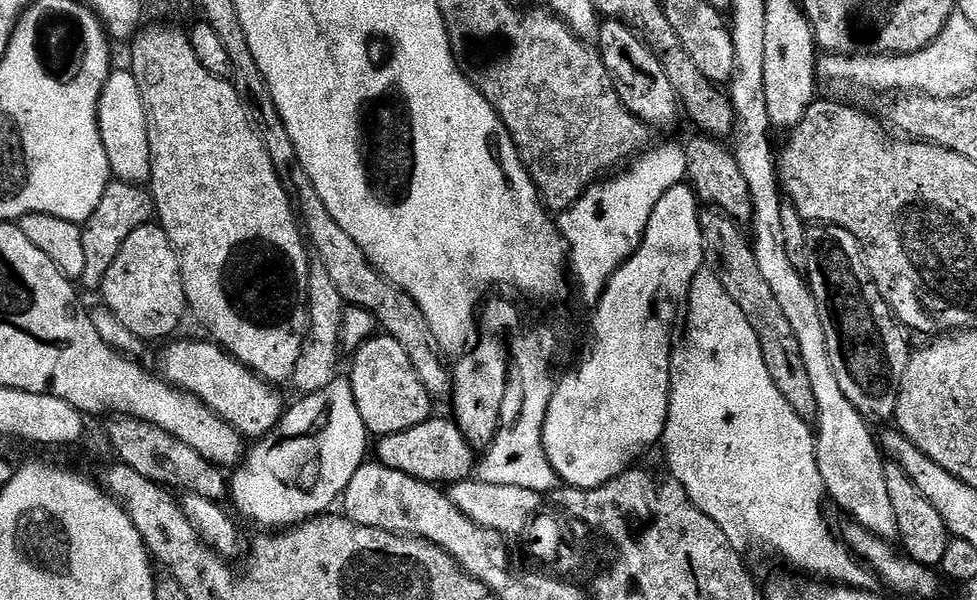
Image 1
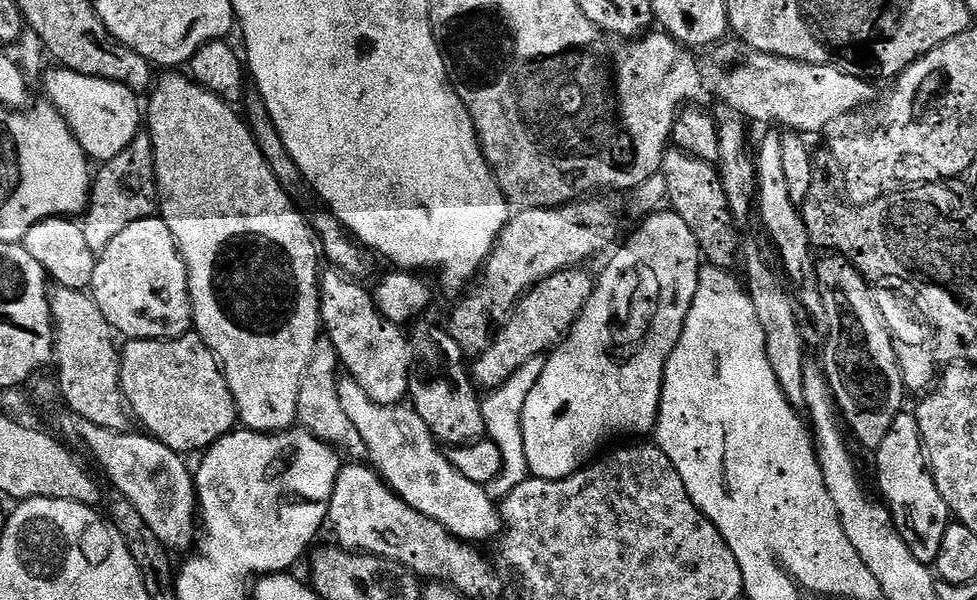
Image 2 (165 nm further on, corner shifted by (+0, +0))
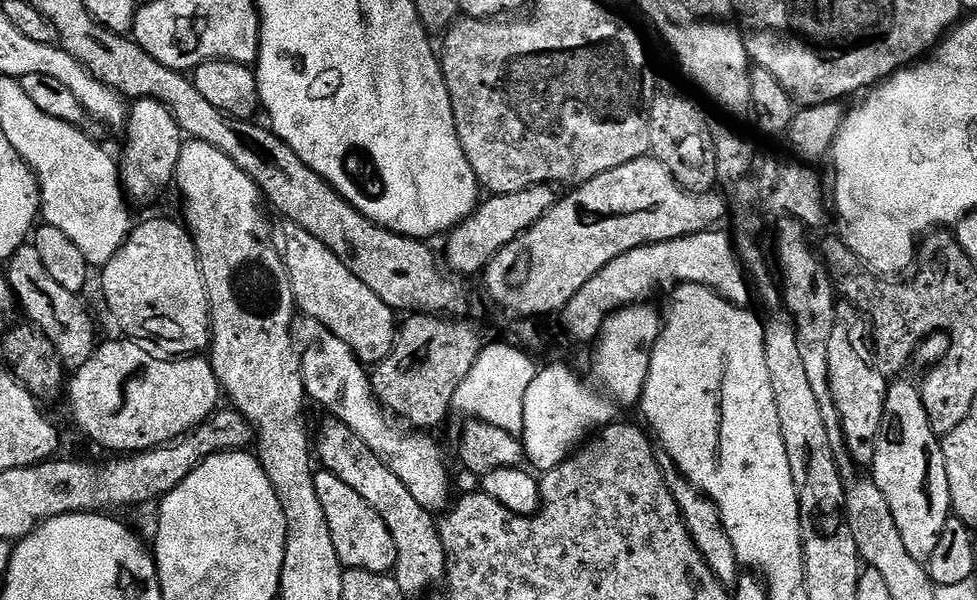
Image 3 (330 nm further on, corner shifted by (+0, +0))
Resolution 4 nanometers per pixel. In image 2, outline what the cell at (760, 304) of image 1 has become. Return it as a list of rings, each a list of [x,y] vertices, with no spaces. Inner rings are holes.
[[[670,148],[664,153],[661,174],[667,182],[667,201],[671,211],[679,214],[686,226],[693,231],[699,244],[701,257],[719,268],[733,269],[740,256],[738,222],[729,208],[725,186],[719,169],[679,148]]]

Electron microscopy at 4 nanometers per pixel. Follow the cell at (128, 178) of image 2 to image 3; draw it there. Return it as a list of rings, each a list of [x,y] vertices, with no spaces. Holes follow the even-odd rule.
[[[157,100],[131,101],[126,121],[127,132],[124,153],[118,156],[120,185],[129,201],[148,200],[175,181],[178,154],[186,137],[171,110]]]

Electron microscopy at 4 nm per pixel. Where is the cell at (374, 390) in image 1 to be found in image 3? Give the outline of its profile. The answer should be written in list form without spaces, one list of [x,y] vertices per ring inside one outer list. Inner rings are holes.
[[[292,226],[284,236],[282,255],[284,265],[290,278],[290,286],[294,290],[296,307],[301,313],[313,316],[320,328],[335,334],[350,348],[356,359],[364,366],[375,366],[386,358],[396,341],[398,316],[393,312],[366,282],[354,278],[342,262],[338,262],[338,254],[334,254],[314,234],[306,234],[306,230]]]

